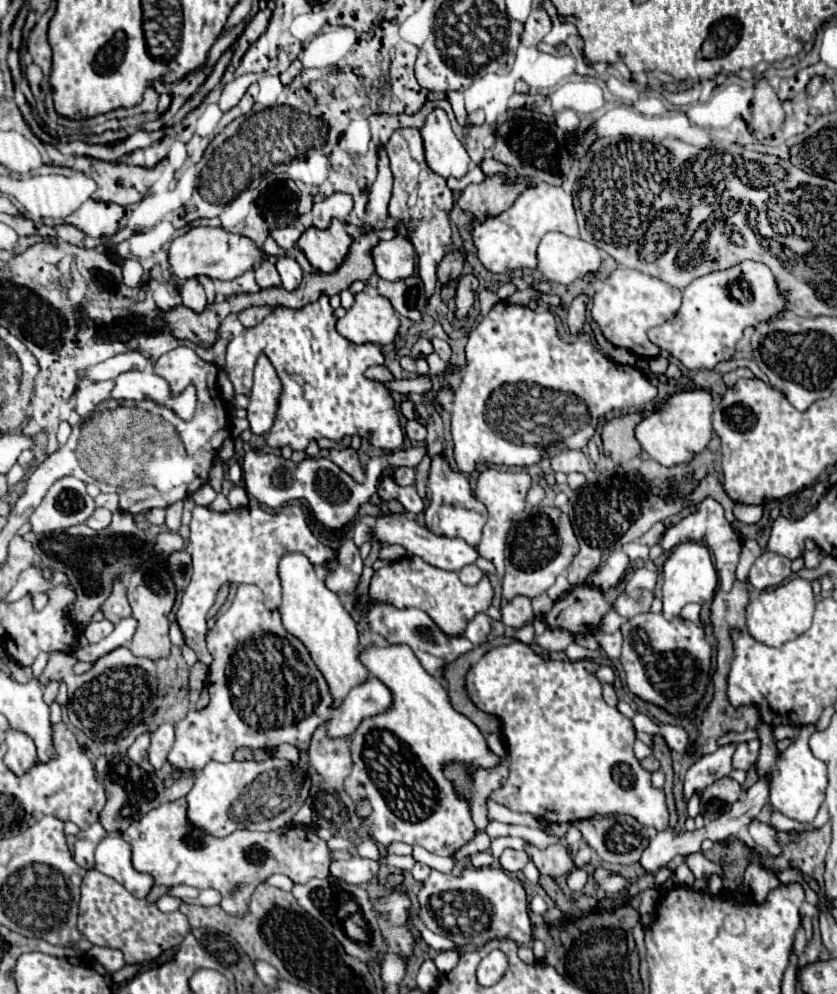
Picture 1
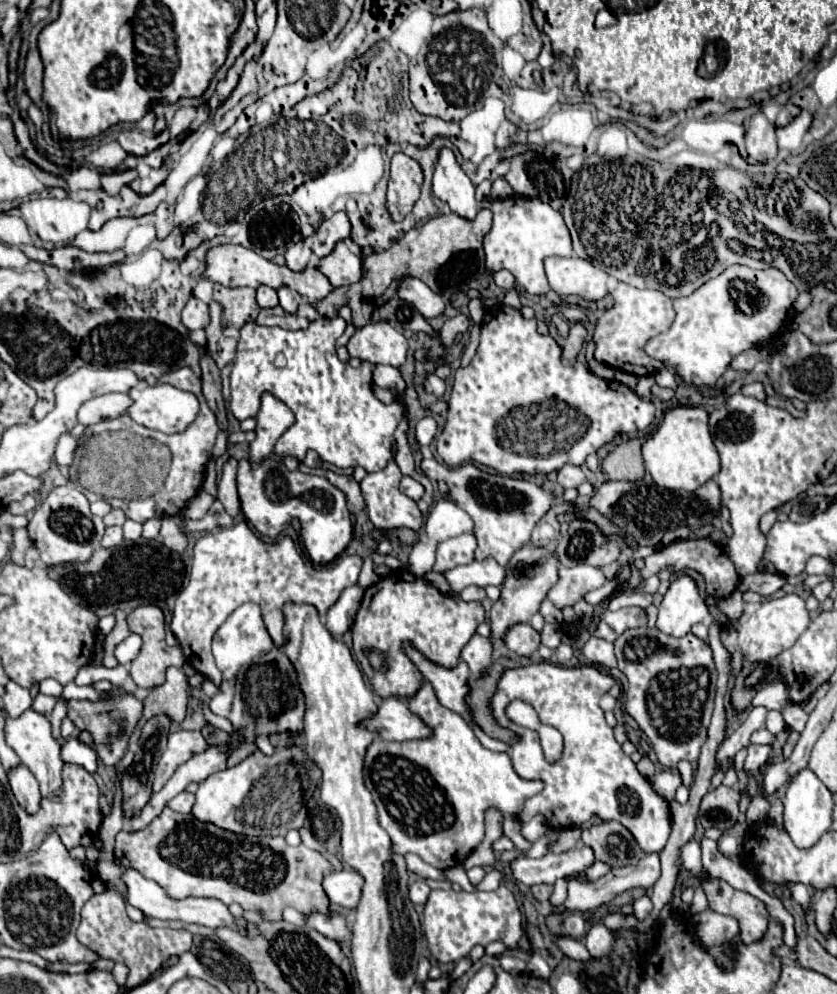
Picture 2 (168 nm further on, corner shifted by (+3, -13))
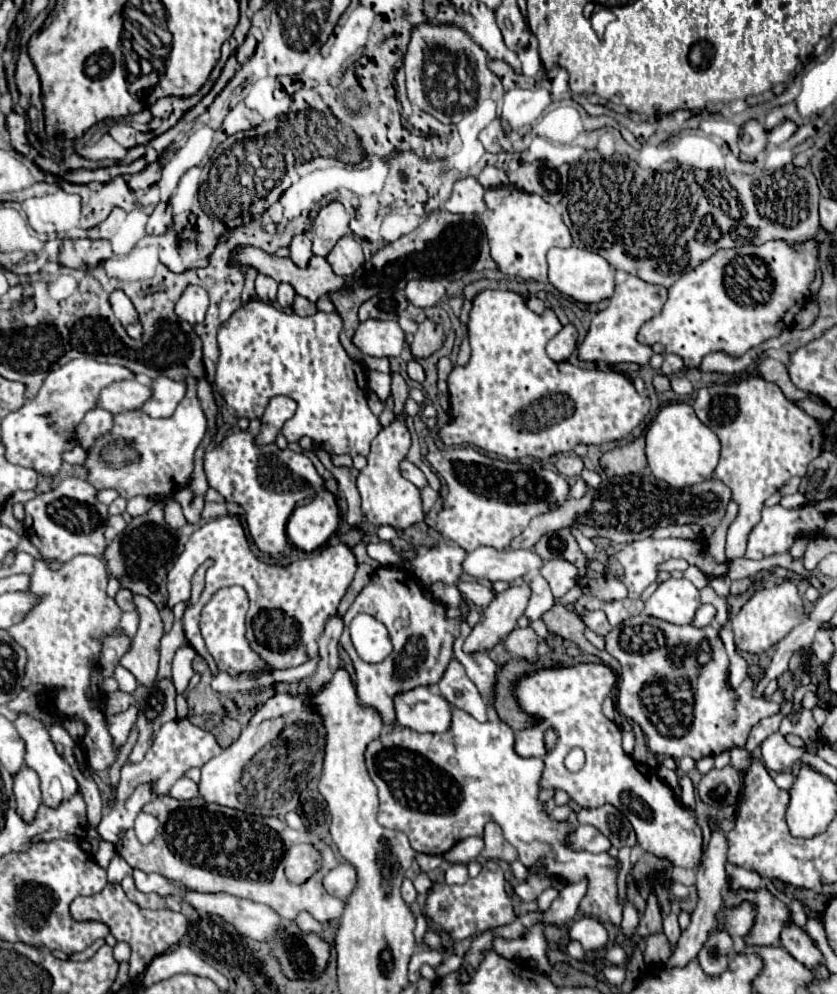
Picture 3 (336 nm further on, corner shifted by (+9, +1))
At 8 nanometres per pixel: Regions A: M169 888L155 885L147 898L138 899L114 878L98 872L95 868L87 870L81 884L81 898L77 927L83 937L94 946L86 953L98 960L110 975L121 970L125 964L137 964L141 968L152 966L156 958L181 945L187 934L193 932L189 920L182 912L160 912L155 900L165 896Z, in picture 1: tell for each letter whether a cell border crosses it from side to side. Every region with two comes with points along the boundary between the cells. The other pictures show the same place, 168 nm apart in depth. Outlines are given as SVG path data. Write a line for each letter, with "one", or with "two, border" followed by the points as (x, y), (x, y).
A: two, border (94, 946), (119, 949), (126, 963)

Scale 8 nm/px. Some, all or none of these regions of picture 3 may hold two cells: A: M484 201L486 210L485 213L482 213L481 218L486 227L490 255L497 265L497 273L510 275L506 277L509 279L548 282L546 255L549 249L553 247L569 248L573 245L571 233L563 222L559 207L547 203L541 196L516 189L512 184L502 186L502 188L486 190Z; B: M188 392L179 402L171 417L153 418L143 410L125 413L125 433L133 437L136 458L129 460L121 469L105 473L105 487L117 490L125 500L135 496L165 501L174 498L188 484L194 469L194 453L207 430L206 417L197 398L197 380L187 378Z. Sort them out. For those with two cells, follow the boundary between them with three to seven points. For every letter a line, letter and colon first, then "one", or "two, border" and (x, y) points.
A: one
B: one

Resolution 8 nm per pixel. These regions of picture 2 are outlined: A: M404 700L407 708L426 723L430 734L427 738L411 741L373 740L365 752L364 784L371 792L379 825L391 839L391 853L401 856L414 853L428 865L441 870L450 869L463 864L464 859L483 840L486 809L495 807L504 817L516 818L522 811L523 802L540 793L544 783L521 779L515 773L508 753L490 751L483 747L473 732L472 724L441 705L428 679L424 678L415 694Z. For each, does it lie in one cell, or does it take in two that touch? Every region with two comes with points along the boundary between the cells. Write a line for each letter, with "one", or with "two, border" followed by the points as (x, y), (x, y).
A: one

